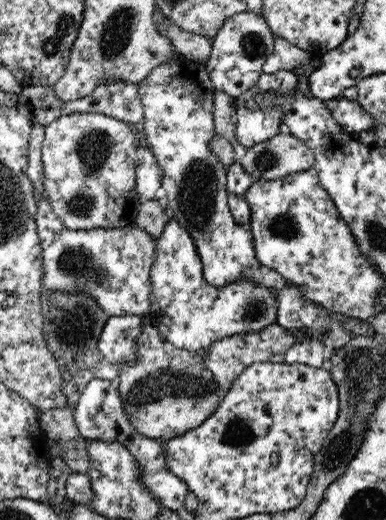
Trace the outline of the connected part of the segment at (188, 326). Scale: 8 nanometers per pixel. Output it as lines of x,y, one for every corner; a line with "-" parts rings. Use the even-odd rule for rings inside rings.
174,218
165,223
161,235
156,239
157,255
151,268
151,297
148,318
160,331
160,335
170,341
175,348
189,350
203,356
206,350
219,339
231,337
247,331
259,331
267,325
275,324
277,315
277,292
263,286
255,286
253,282
239,280
223,287
213,287
205,282
201,275
201,260
195,249
191,234

